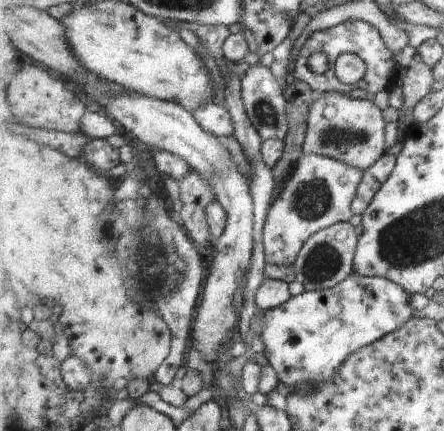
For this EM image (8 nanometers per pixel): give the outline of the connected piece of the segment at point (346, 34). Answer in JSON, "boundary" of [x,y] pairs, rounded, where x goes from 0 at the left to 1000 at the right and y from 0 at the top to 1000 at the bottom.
{"boundary":[[[786,44],[777,53],[750,65],[712,72],[696,86],[682,109],[678,109],[671,139],[667,142],[667,174],[658,174],[658,179],[687,188],[687,193],[694,193],[705,206],[723,206],[723,197],[718,197],[718,174],[705,169],[700,155],[696,155],[696,137],[700,137],[705,123],[718,123],[718,116],[732,118],[732,123],[745,132],[741,165],[732,169],[732,183],[736,183],[736,174],[750,174],[745,183],[755,183],[761,135],[782,123],[804,123],[804,128],[813,128],[829,151],[827,174],[822,174],[822,183],[804,197],[804,206],[822,206],[827,213],[849,220],[849,216],[858,216],[858,211],[878,213],[894,193],[899,193],[899,183],[903,183],[903,155],[899,155],[899,146],[894,137],[890,137],[890,123],[872,109],[872,100],[867,100],[858,72],[827,49]]]}

